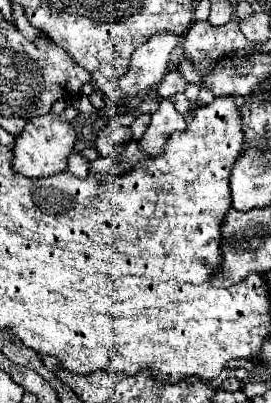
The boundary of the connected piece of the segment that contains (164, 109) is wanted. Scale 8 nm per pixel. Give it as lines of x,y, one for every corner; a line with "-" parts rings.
165,98
159,102
159,108
151,114
151,122
139,144
149,156
157,156
161,154
161,148
165,146
171,132
181,132
185,128
187,128
185,118
175,110
173,100

